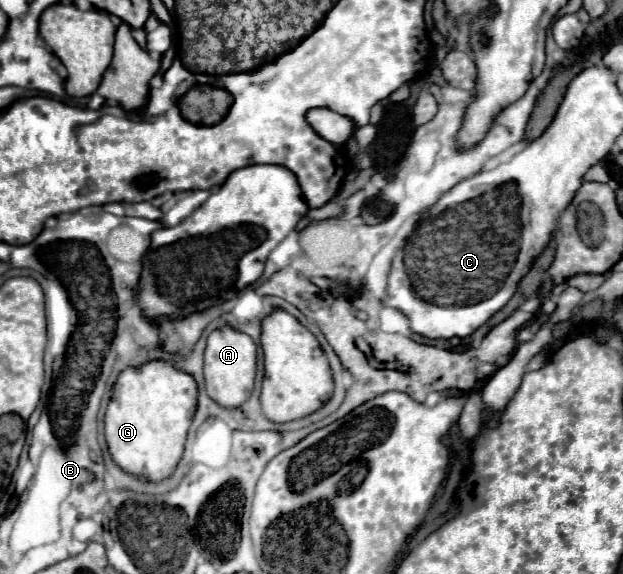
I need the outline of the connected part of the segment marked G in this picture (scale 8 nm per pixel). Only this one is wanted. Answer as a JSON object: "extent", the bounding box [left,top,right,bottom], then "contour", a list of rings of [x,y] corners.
{"extent":[105,360,197,482],"contour":[[[155,360],[139,368],[123,370],[111,390],[111,402],[105,414],[105,438],[113,462],[127,474],[133,474],[145,482],[161,482],[169,478],[183,456],[187,430],[193,422],[195,410],[197,410],[197,384],[193,376],[177,370],[169,362]]]}

